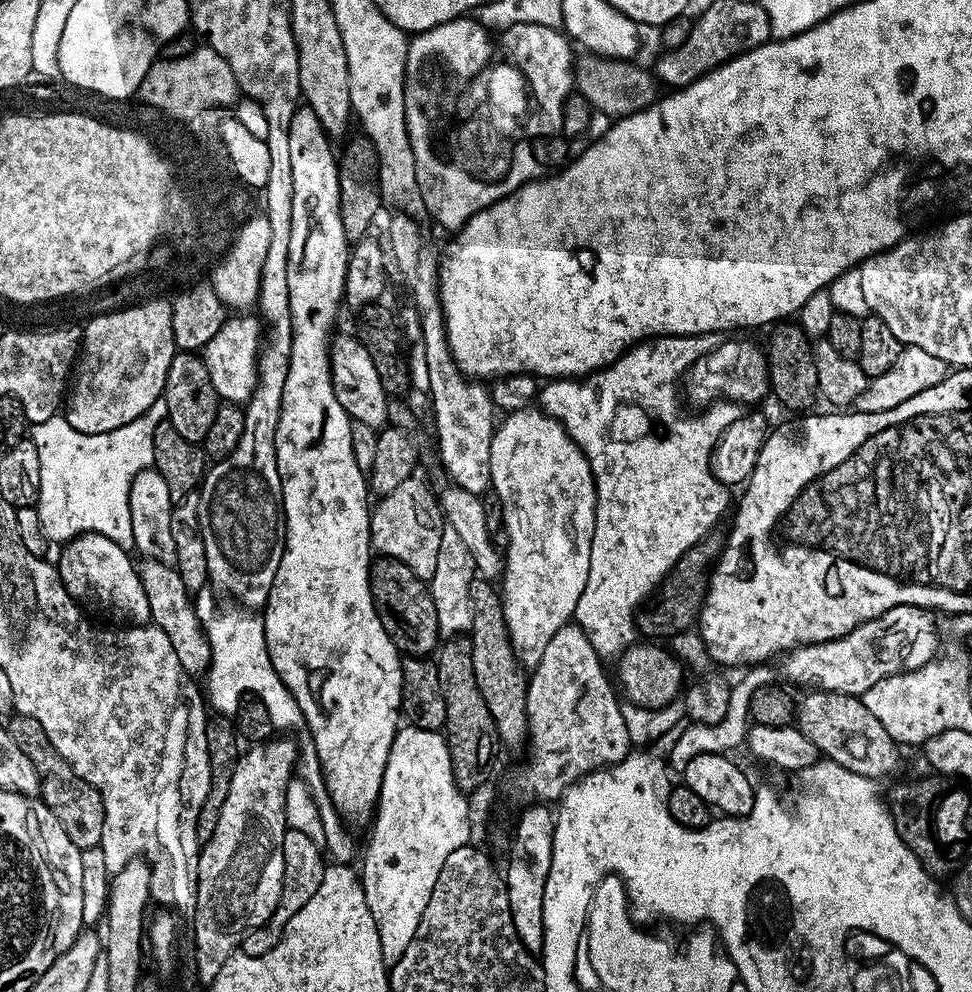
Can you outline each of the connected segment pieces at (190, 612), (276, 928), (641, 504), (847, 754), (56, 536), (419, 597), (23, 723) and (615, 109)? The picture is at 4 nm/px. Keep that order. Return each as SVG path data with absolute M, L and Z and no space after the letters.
M144 558L139 561L138 571L142 586L146 590L146 598L150 602L151 623L160 628L166 638L170 638L170 646L174 646L174 654L178 654L178 662L184 673L192 678L196 678L199 672L200 675L207 673L208 664L212 660L210 642L196 613L193 597L175 567Z
M288 828L285 831L282 838L282 862L284 863L282 894L278 898L278 906L274 906L274 914L270 914L270 918L260 928L254 928L251 932L244 933L242 951L248 956L261 956L274 950L274 946L278 946L290 918L294 918L294 914L298 914L298 910L302 910L302 906L306 906L306 902L310 902L314 890L318 890L318 886L322 886L326 860L322 855L321 845L312 842L300 830Z
M715 332L701 336L653 336L652 339L643 340L641 344L636 344L627 352L623 352L609 368L601 368L600 371L592 373L587 378L548 380L545 383L545 388L543 385L539 389L539 407L549 416L560 421L560 425L568 432L568 437L579 446L582 454L588 460L592 471L592 481L596 483L596 521L594 522L594 538L590 546L590 574L586 578L582 598L578 598L574 622L584 631L586 638L590 638L590 646L594 646L594 650L601 658L619 657L621 652L637 643L636 613L638 609L643 605L645 599L659 588L665 576L675 569L678 558L682 558L682 554L686 554L686 550L693 548L702 537L708 535L713 528L721 523L720 515L728 508L729 485L718 482L718 478L712 473L710 467L710 457L712 449L716 447L716 441L720 439L725 428L729 428L735 420L740 419L741 405L736 402L712 402L701 411L705 411L701 416L684 416L683 410L680 409L681 397L678 395L678 381L682 374L687 373L695 360L707 356L720 343L722 343L721 337Z
M812 690L798 704L800 732L814 742L817 753L823 754L835 764L840 764L854 774L881 778L892 768L896 760L896 744L893 733L870 710L866 710L859 696L847 696L841 692Z
M163 398L154 402L154 406L150 406L150 410L146 410L138 418L134 418L134 422L126 422L126 426L118 426L118 430L110 430L102 434L82 434L78 430L74 430L74 426L70 426L70 422L66 422L63 415L57 414L52 416L46 422L41 424L33 424L30 428L30 439L34 442L34 446L38 450L38 466L40 467L40 496L34 505L34 513L40 519L40 528L52 540L60 540L59 542L67 542L82 532L97 532L106 538L110 538L118 546L126 549L133 547L132 542L132 523L130 522L130 486L134 482L134 478L143 468L153 467L152 459L154 458L154 430L160 424L165 423L168 411L166 410L166 402Z
M377 557L369 568L368 581L370 582L370 594L371 601L374 602L374 610L396 648L407 657L431 657L437 651L442 640L438 626L438 610L434 610L431 587L425 581L420 580L418 574L414 574L408 566L392 557Z
M19 714L13 715L12 718L13 720L7 721L6 724L8 733L18 744L22 754L26 754L26 758L30 758L30 762L34 762L38 770L38 796L43 807L52 813L62 830L66 830L66 838L70 838L74 846L81 850L101 847L104 838L104 804L100 801L98 790L94 790L94 786L90 786L82 778L78 778L78 774L74 774L74 770L60 757L58 750L54 750L50 738L46 738L46 730L42 730L42 726L34 722L34 718L26 718Z
M580 54L574 60L574 88L579 95L590 102L590 106L597 112L611 117L619 118L629 116L643 108L649 108L658 99L658 81L651 71L639 68L632 60L611 60L608 56L597 56L595 54Z

